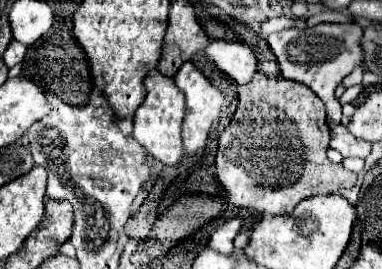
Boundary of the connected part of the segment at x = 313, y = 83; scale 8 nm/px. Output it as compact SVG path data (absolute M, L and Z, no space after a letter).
M319 23L311 29L283 29L267 37L267 43L277 57L281 77L307 85L319 99L323 99L329 125L341 123L341 105L339 101L333 101L335 87L357 65L363 65L363 51L359 47L361 35L363 31L357 29L355 23Z

